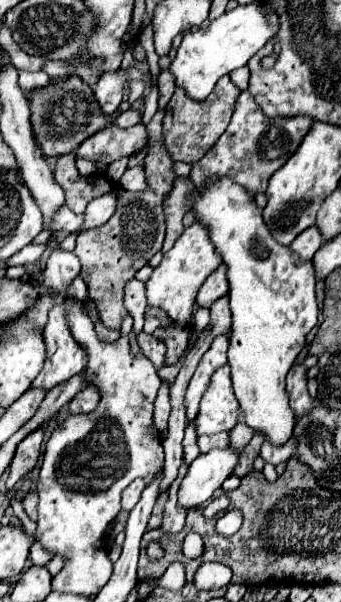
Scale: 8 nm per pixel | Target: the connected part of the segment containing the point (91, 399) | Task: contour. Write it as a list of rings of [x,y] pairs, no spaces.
[[[93,388],[81,390],[69,404],[69,414],[89,414],[97,406],[97,392]]]

